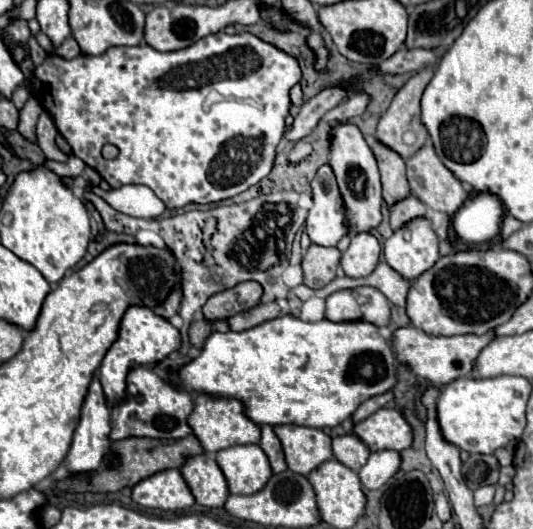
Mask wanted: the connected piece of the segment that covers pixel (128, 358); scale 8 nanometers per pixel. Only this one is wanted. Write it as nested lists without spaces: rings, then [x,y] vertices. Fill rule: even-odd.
[[[131,306],[119,326],[119,338],[117,342],[109,348],[105,354],[101,368],[99,368],[99,380],[105,392],[107,406],[117,406],[125,400],[125,390],[127,390],[127,374],[135,366],[153,366],[167,358],[171,352],[181,348],[181,336],[179,330],[173,328],[167,320],[155,316],[153,310],[141,308],[141,306]]]

